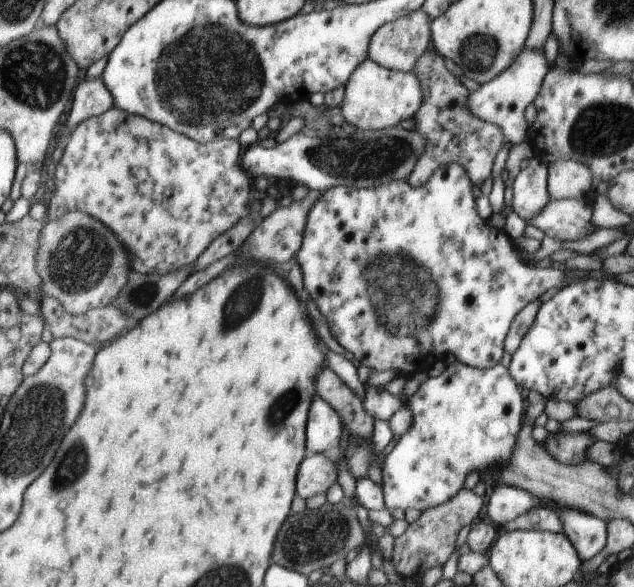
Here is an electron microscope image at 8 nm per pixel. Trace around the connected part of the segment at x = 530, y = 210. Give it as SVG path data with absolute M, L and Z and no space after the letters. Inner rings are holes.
M536 158L531 159L524 170L521 170L513 182L514 196L512 207L525 222L538 216L550 202L548 192L548 168Z

